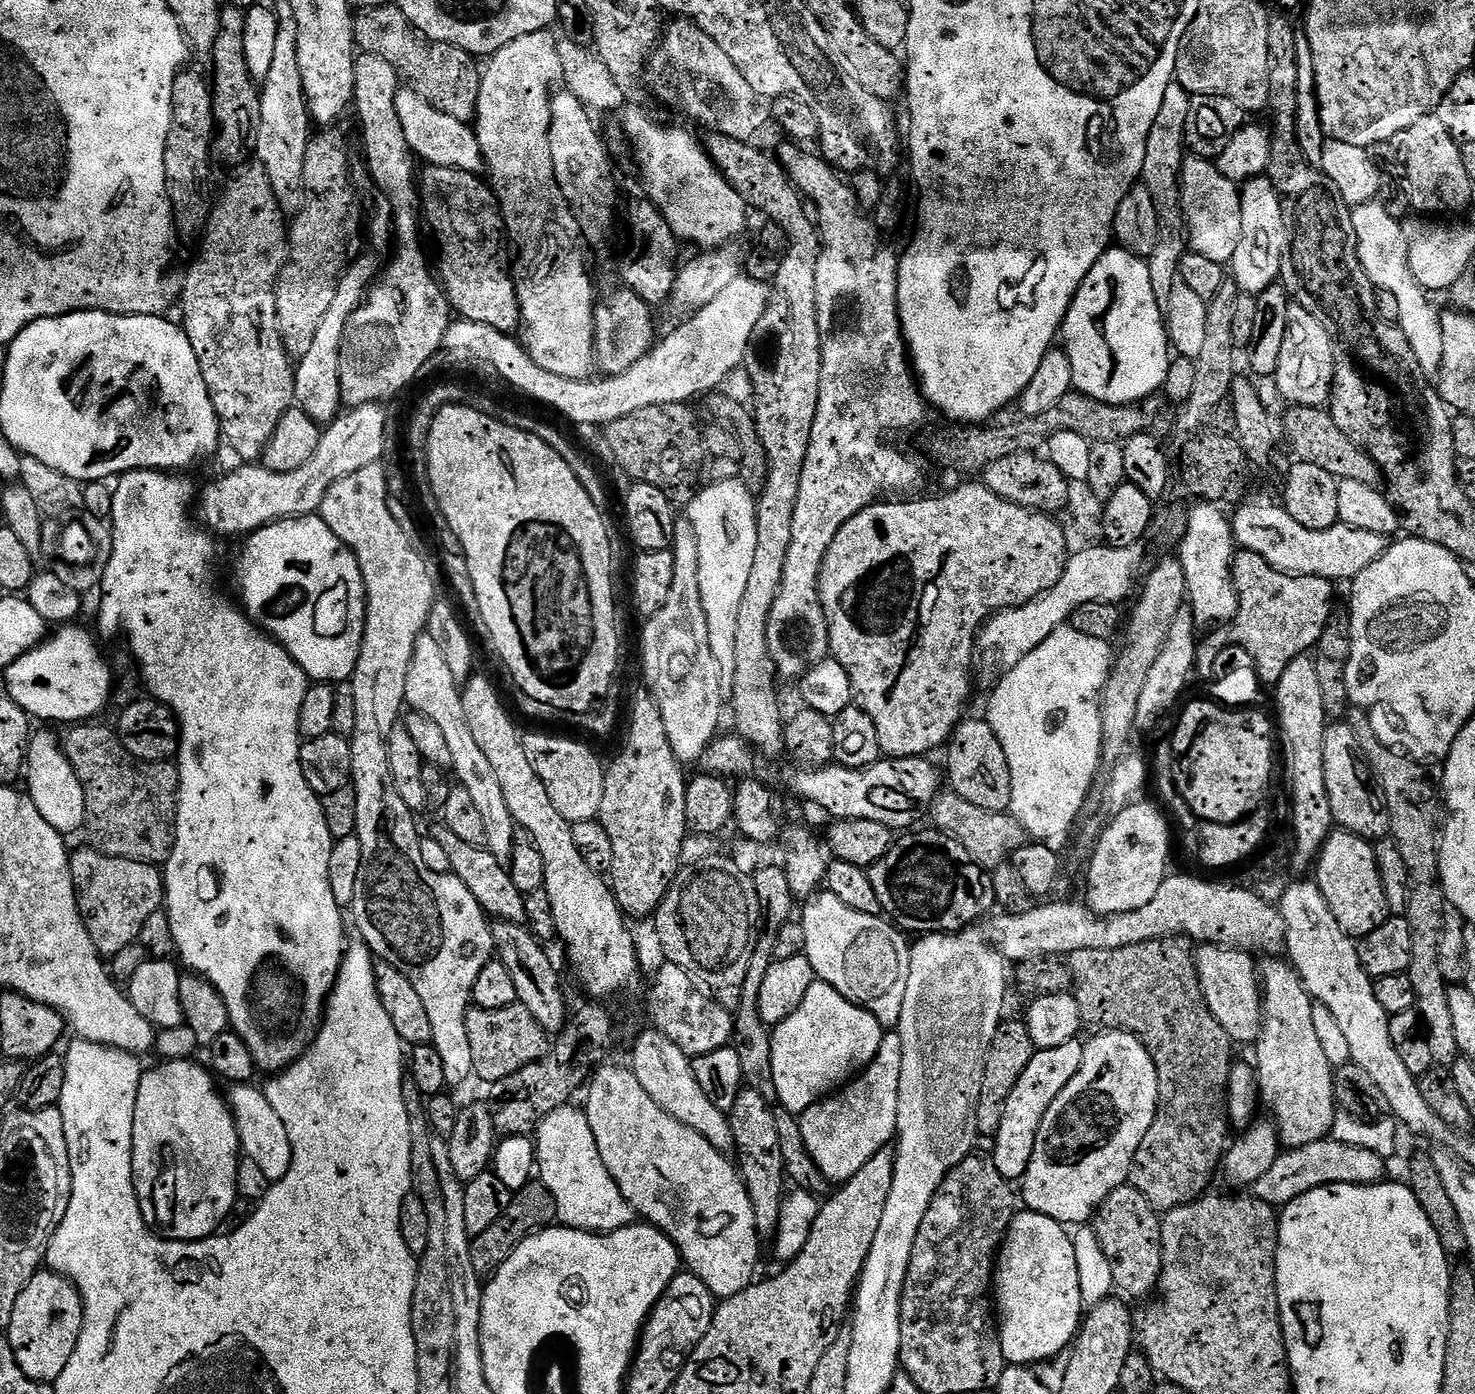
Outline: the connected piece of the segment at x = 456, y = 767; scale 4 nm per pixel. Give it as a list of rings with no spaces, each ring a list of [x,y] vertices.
[[[415,657],[414,671],[409,675],[407,683],[404,685],[404,695],[409,705],[413,704],[420,712],[425,712],[427,719],[432,721],[439,728],[445,738],[446,746],[452,755],[451,771],[456,771],[459,783],[464,785],[470,792],[473,799],[473,806],[476,812],[481,815],[482,826],[485,830],[484,844],[487,851],[491,852],[493,859],[499,862],[508,862],[512,859],[512,846],[514,837],[512,834],[518,830],[516,822],[512,819],[511,812],[507,810],[507,804],[503,800],[503,792],[495,779],[487,780],[482,773],[476,769],[476,758],[478,751],[475,741],[471,735],[460,729],[460,718],[462,719],[462,708],[459,703],[448,704],[448,696],[442,694],[437,689],[437,671],[425,663],[425,659]]]

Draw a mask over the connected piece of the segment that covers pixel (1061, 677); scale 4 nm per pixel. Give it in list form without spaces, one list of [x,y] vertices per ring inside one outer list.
[[[1057,634],[1054,636],[1051,636],[1050,638],[1046,638],[1046,642],[1042,642],[1040,645],[1038,645],[1034,650],[1030,650],[1030,654],[1026,654],[1026,658],[1022,658],[1022,662],[1018,662],[1018,666],[1014,666],[1014,670],[1010,670],[1006,675],[1001,676],[998,683],[991,689],[992,697],[988,700],[988,724],[987,727],[990,729],[992,727],[992,732],[994,735],[996,735],[996,740],[998,743],[1000,743],[1000,752],[1002,755],[1004,755],[1004,760],[1006,763],[1008,763],[1008,808],[1007,811],[1010,813],[1012,819],[1018,821],[1021,825],[1021,827],[1024,828],[1024,831],[1028,833],[1029,837],[1033,841],[1036,842],[1052,842],[1052,839],[1055,838],[1055,836],[1060,836],[1063,834],[1064,830],[1069,826],[1072,819],[1075,818],[1079,808],[1080,804],[1082,802],[1082,798],[1087,794],[1088,792],[1088,786],[1090,784],[1090,778],[1092,776],[1092,766],[1096,760],[1096,742],[1098,740],[1097,736],[1100,732],[1102,732],[1102,712],[1101,712],[1101,720],[1100,720],[1100,712],[1098,709],[1096,709],[1096,699],[1100,696],[1100,690],[1101,690],[1101,696],[1102,691],[1105,689],[1106,683],[1107,683],[1107,677],[1108,677],[1108,669],[1111,667],[1113,658],[1114,658],[1114,652],[1111,652],[1108,647],[1110,647],[1109,641],[1106,640],[1098,640],[1098,639],[1086,639],[1084,636],[1077,636],[1075,634],[1067,634],[1068,636],[1063,636],[1063,634]]]

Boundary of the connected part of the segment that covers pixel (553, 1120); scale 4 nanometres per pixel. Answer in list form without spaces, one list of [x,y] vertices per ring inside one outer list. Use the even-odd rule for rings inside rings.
[[[572,1107],[554,1110],[535,1129],[534,1164],[538,1169],[538,1180],[540,1176],[539,1183],[547,1186],[555,1219],[563,1227],[597,1234],[616,1232],[622,1226],[622,1220],[616,1217],[622,1209],[621,1201],[608,1173],[598,1170],[598,1157],[592,1137],[588,1135],[584,1112],[579,1107]]]

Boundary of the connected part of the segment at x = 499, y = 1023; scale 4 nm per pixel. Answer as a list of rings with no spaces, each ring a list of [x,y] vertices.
[[[515,1007],[498,1010],[476,1008],[469,1016],[467,1013],[462,1020],[462,1032],[466,1037],[466,1055],[472,1059],[474,1076],[491,1082],[514,1074],[519,1068],[533,1063],[542,1052],[540,1036],[535,1027],[537,1025]]]

